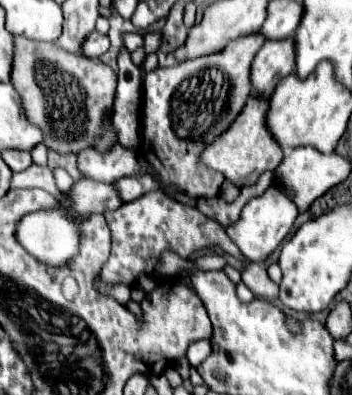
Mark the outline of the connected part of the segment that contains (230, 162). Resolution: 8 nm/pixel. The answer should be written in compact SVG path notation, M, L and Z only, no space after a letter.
M250 95L248 103L244 105L234 125L218 141L214 141L214 145L206 147L206 153L202 153L202 163L206 163L214 171L224 173L224 177L238 187L252 185L264 171L276 169L282 161L282 147L268 131L266 115L268 115L268 99L260 95Z

